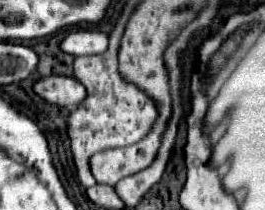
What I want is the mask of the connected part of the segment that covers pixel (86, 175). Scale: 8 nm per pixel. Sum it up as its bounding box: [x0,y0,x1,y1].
[68,53,158,187]

